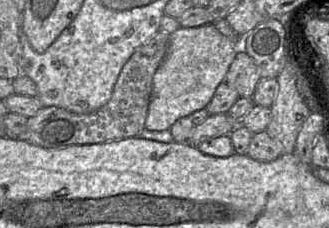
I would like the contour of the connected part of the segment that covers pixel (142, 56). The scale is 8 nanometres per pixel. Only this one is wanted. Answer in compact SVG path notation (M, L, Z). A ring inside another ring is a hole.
M159 30L150 41L135 50L122 67L110 100L98 110L77 114L62 107L42 107L35 115L27 117L26 130L17 139L40 147L63 148L137 136L145 128L153 76L166 54L169 38L170 33Z

